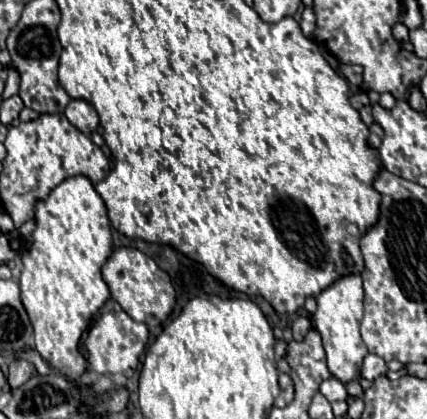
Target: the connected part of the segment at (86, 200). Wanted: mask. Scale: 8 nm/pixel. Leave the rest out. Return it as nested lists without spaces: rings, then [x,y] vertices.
[[[75,175],[59,183],[49,193],[47,199],[35,203],[33,221],[35,221],[35,231],[27,237],[21,249],[21,263],[23,263],[23,271],[19,277],[21,301],[33,323],[35,349],[43,355],[43,359],[51,367],[55,367],[71,381],[79,383],[79,377],[85,373],[85,359],[77,349],[81,333],[87,329],[91,315],[95,315],[101,309],[101,305],[109,299],[109,287],[101,277],[101,265],[111,255],[111,227],[109,227],[107,209],[101,195],[95,191],[93,183],[83,175]]]

